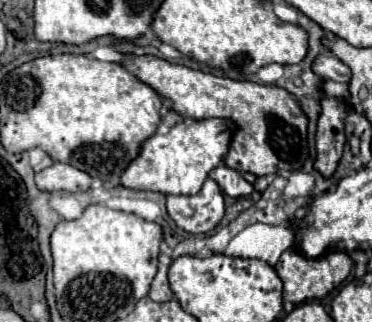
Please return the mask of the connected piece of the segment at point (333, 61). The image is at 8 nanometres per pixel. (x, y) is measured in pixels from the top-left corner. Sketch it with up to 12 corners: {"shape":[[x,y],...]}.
{"shape":[[319,55],[313,71],[321,79],[351,81],[351,69],[335,55]]}

